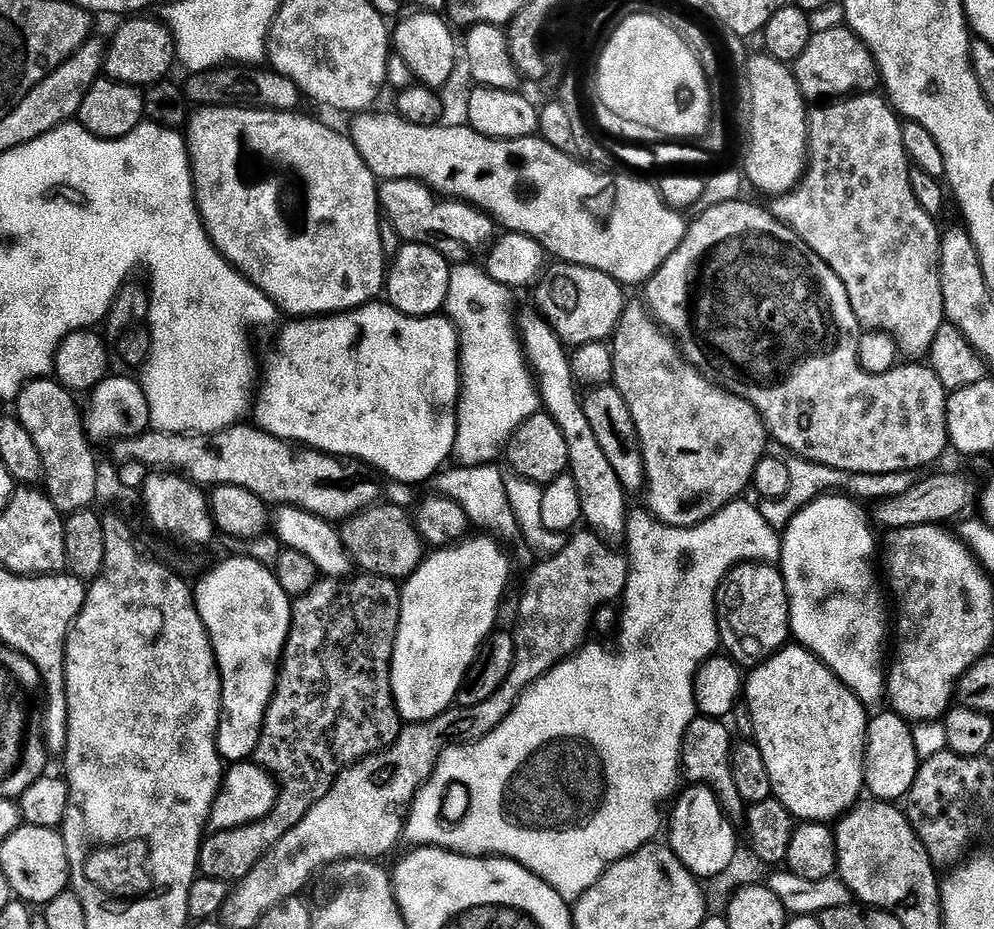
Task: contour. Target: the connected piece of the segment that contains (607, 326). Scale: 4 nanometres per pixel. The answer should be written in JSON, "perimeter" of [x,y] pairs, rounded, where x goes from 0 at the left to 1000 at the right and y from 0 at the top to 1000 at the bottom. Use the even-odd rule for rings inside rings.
{"perimeter":[[[567,284],[551,306],[549,340],[568,371],[603,370],[619,358],[628,341],[628,314],[629,311],[617,297],[585,284]]]}

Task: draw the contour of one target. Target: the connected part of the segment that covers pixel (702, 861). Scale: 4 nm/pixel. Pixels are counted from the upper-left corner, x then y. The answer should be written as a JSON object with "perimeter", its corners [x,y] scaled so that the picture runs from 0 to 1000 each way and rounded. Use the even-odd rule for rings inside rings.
{"perimeter":[[[692,846],[683,854],[676,874],[676,888],[671,888],[671,907],[696,942],[724,943],[740,926],[740,891],[728,875],[725,858],[712,846]],[[688,853],[688,854],[687,854]],[[684,861],[684,862],[683,862]]]}

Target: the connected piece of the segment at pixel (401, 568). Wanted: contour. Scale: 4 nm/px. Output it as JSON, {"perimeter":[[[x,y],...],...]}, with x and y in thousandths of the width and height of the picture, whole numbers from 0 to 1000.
{"perimeter":[[[379,540],[375,544],[370,544],[364,550],[351,555],[349,560],[345,561],[340,572],[351,602],[357,608],[359,605],[363,610],[361,612],[369,619],[392,621],[399,626],[407,624],[415,619],[427,600],[427,588],[422,578],[422,573],[416,567],[415,561],[411,558],[411,554],[409,558],[407,551],[396,543]]]}

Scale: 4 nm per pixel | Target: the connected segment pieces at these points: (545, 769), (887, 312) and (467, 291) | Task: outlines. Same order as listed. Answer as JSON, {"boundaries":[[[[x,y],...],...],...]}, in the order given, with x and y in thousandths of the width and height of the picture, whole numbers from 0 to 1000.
{"boundaries":[[[[748,536],[739,538],[737,543],[730,544],[725,551],[718,553],[711,560],[711,562],[708,564],[700,564],[697,568],[676,568],[674,565],[668,564],[664,560],[661,560],[655,551],[649,549],[647,546],[644,546],[645,548],[637,546],[632,552],[632,566],[630,569],[630,578],[632,577],[633,590],[631,590],[631,593],[634,595],[634,615],[632,618],[632,630],[629,631],[626,643],[626,675],[622,680],[622,684],[624,682],[624,702],[615,702],[614,699],[607,698],[604,693],[596,693],[597,691],[589,692],[588,696],[585,698],[578,706],[572,706],[570,710],[566,710],[565,714],[559,716],[557,719],[554,719],[554,721],[552,721],[544,732],[539,732],[536,736],[534,736],[531,744],[524,749],[522,756],[517,760],[515,767],[510,771],[510,773],[506,775],[504,779],[501,780],[500,784],[498,784],[498,786],[489,794],[479,798],[478,801],[464,801],[462,803],[450,805],[450,807],[447,808],[446,814],[444,814],[443,819],[439,821],[438,834],[436,834],[432,843],[427,845],[426,849],[412,867],[410,886],[408,888],[409,903],[412,902],[414,904],[419,904],[414,906],[418,906],[423,911],[449,913],[452,917],[462,917],[468,921],[481,921],[484,924],[510,924],[517,926],[520,930],[523,930],[527,934],[531,935],[532,939],[536,939],[542,947],[549,948],[554,956],[559,957],[559,961],[561,961],[562,964],[566,964],[567,968],[572,971],[582,969],[585,962],[589,960],[591,956],[602,950],[602,948],[606,945],[606,941],[611,934],[614,933],[615,930],[621,930],[621,928],[623,928],[626,924],[636,921],[643,915],[643,913],[648,913],[652,909],[657,907],[657,905],[663,901],[660,899],[662,899],[663,896],[665,899],[666,896],[666,887],[664,891],[664,869],[666,869],[672,860],[675,862],[677,858],[681,856],[682,849],[685,847],[684,840],[686,841],[688,792],[691,791],[692,783],[695,781],[696,776],[699,775],[702,770],[702,763],[700,761],[700,724],[703,723],[704,716],[711,713],[712,709],[718,705],[721,699],[723,699],[720,698],[724,693],[724,676],[720,673],[720,663],[722,667],[722,638],[725,636],[726,630],[729,625],[731,625],[733,616],[735,616],[741,607],[746,607],[749,605],[781,605],[785,602],[785,592],[787,589],[786,574],[784,572],[780,573],[780,571],[777,569],[776,562],[773,561],[772,558],[760,547],[759,544],[752,543],[751,539],[752,537]]],[[[858,101],[852,105],[842,107],[840,110],[821,114],[813,122],[813,167],[811,169],[811,184],[805,191],[804,198],[796,207],[782,210],[775,221],[775,227],[781,236],[792,241],[797,247],[797,253],[807,256],[815,269],[823,276],[827,284],[831,284],[851,308],[855,321],[855,329],[861,335],[866,350],[873,355],[895,356],[902,362],[908,382],[913,385],[930,385],[935,382],[940,362],[952,348],[950,338],[950,321],[948,319],[948,299],[946,298],[946,259],[948,245],[941,241],[939,229],[933,228],[924,217],[922,206],[918,199],[920,193],[920,178],[913,170],[913,163],[909,156],[909,133],[900,116],[893,111],[888,102]]],[[[486,287],[483,288],[459,288],[453,295],[453,312],[449,328],[450,343],[461,351],[463,363],[463,398],[465,402],[465,421],[461,436],[461,447],[471,450],[471,467],[475,465],[475,476],[485,474],[489,478],[497,478],[497,469],[485,469],[489,467],[503,467],[505,471],[499,476],[501,484],[506,488],[514,474],[525,459],[527,452],[532,452],[538,443],[544,442],[545,432],[541,421],[541,414],[533,399],[530,386],[527,382],[525,367],[517,352],[517,336],[515,340],[516,315],[506,306],[497,304],[497,299],[491,297]]]]}

